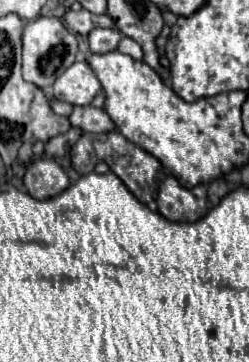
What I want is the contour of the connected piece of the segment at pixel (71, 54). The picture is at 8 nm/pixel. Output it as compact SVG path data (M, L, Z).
M41 16L37 19L24 21L23 27L23 79L29 83L35 83L41 89L47 89L55 83L55 79L71 67L75 61L79 49L77 49L77 39L73 33L67 31L67 27L61 23L60 18Z

